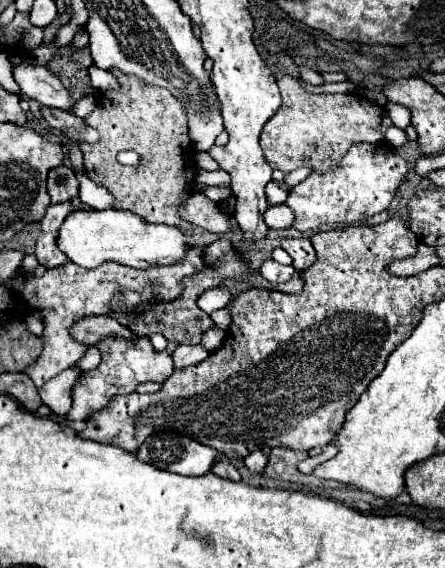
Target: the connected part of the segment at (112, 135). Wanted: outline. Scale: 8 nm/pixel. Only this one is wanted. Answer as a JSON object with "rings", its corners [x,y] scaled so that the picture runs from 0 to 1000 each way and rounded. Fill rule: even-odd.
{"rings":[[[247,120],[247,127],[261,134],[270,155],[216,165],[216,194],[189,208],[225,236],[216,254],[180,254],[193,310],[256,345],[256,370],[288,370],[337,394],[400,398],[422,412],[422,430],[431,430],[431,394],[400,380],[400,359],[422,352],[440,310],[436,275],[427,278],[409,261],[409,250],[427,250],[413,187],[369,155],[333,151],[324,141],[283,134],[261,120]],[[270,264],[310,268],[315,292],[265,289],[261,275]]]}

